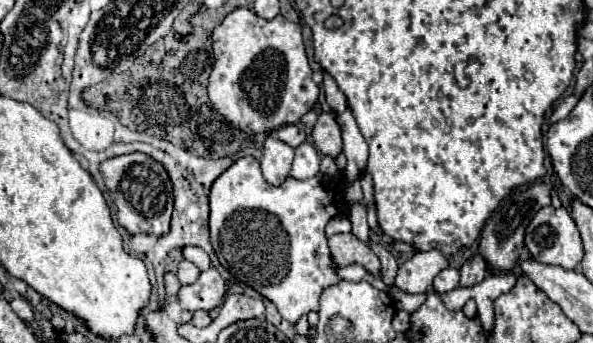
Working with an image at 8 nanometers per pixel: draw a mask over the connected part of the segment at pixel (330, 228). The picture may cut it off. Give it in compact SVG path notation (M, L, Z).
M336 216L326 224L326 236L334 236L334 234L340 234L340 232L350 232L350 228L352 228L352 224L346 216Z

